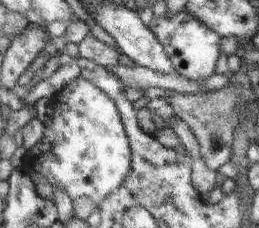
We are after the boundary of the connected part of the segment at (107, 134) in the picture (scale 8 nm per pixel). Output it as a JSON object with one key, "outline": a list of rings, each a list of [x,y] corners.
{"outline":[[[80,76],[70,81],[60,93],[52,95],[52,105],[54,105],[54,115],[52,114],[51,123],[43,124],[42,139],[32,149],[27,150],[21,170],[26,172],[34,185],[38,183],[38,178],[44,177],[52,189],[59,186],[60,191],[66,191],[66,195],[72,201],[88,198],[94,201],[92,205],[96,209],[108,195],[120,189],[120,185],[124,183],[124,179],[128,179],[132,169],[130,145],[116,105],[106,93]]]}

